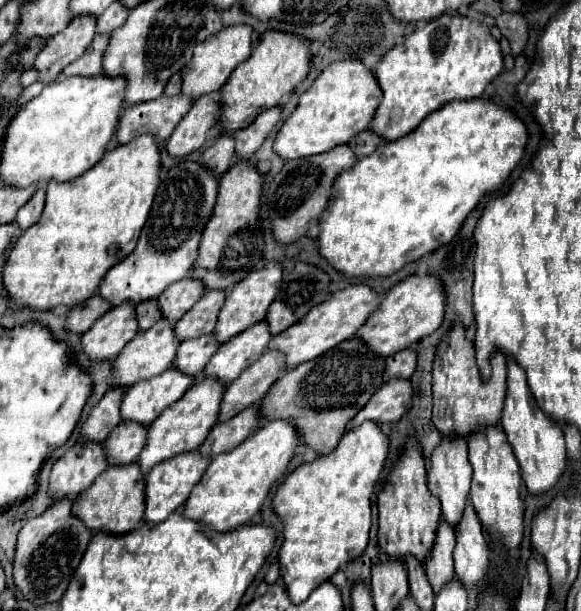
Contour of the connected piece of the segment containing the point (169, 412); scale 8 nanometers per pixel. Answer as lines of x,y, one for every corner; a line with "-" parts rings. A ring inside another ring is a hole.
201,377
187,389
187,393
175,403
169,405
151,425
149,425
149,435
147,435
147,445
141,451
137,463
143,469
143,473
149,473
153,465
171,459
179,453
187,453
193,449
199,449
199,445
207,439
209,431
219,419
219,409
221,409
221,399
225,393
227,385
219,379
211,377

